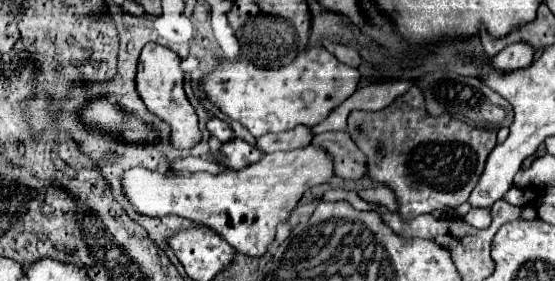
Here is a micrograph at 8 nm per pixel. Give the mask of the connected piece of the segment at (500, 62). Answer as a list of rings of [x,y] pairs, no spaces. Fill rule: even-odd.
[[[514,43],[508,45],[506,49],[502,49],[496,57],[492,57],[490,65],[496,71],[518,71],[524,69],[532,63],[534,57],[534,49],[528,47],[528,43]]]

